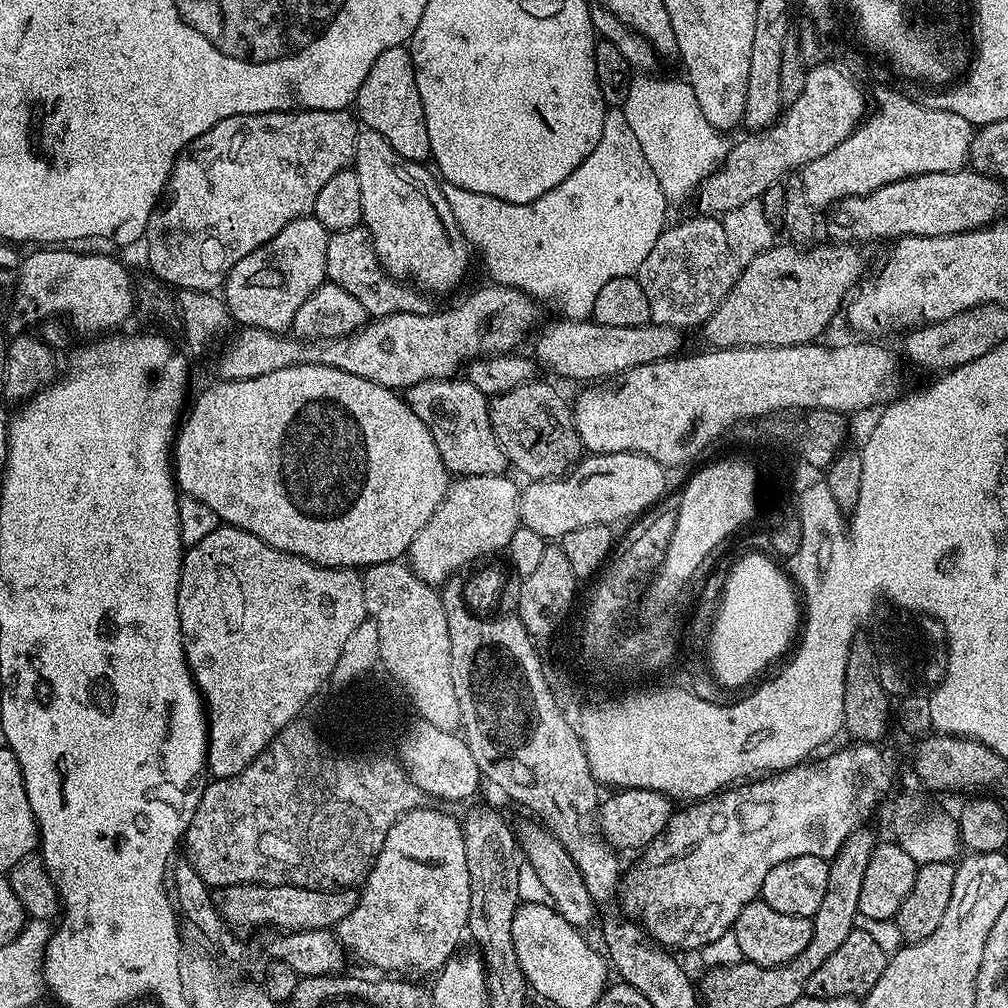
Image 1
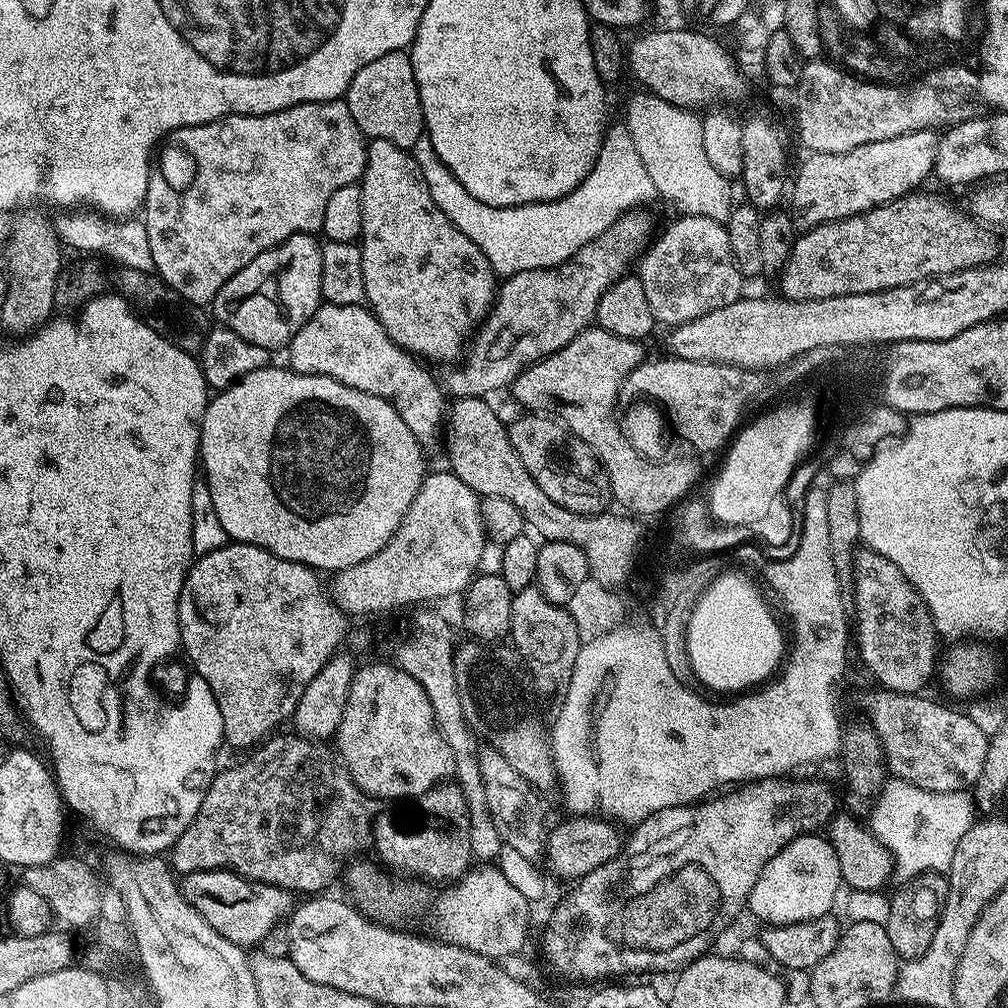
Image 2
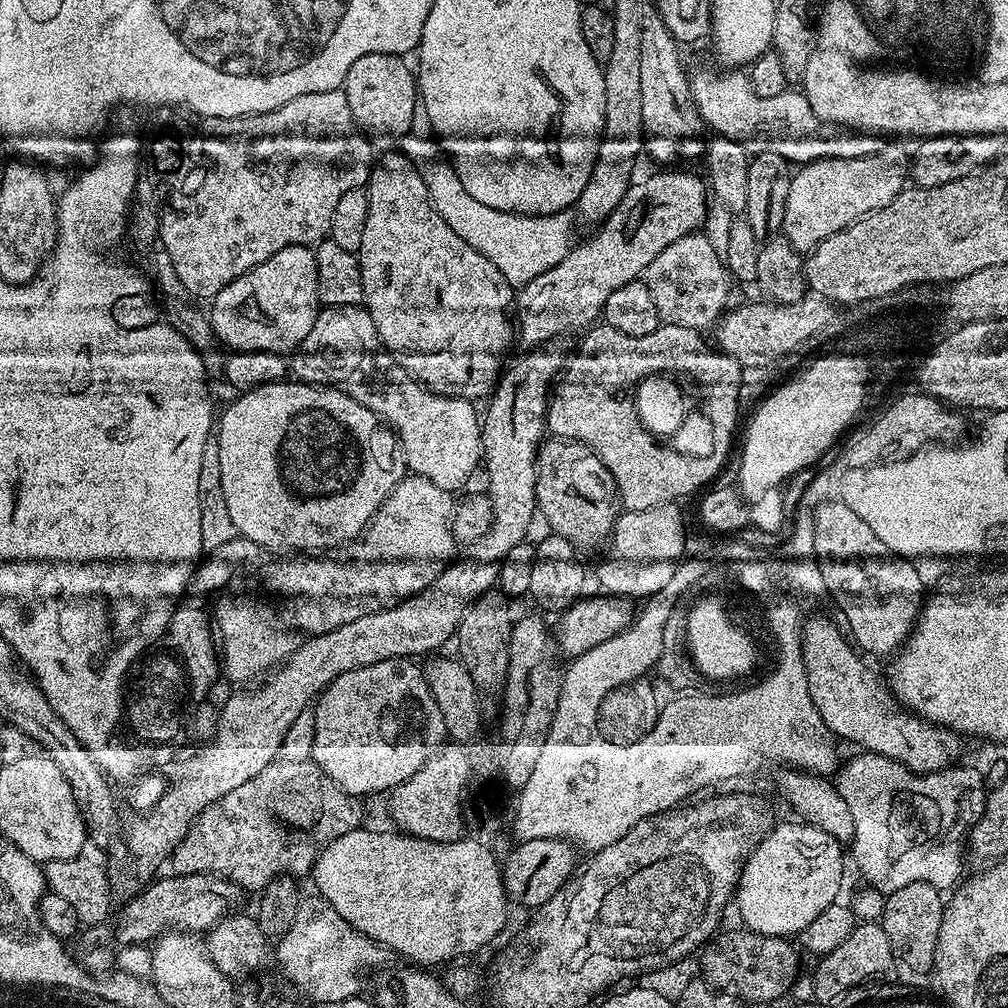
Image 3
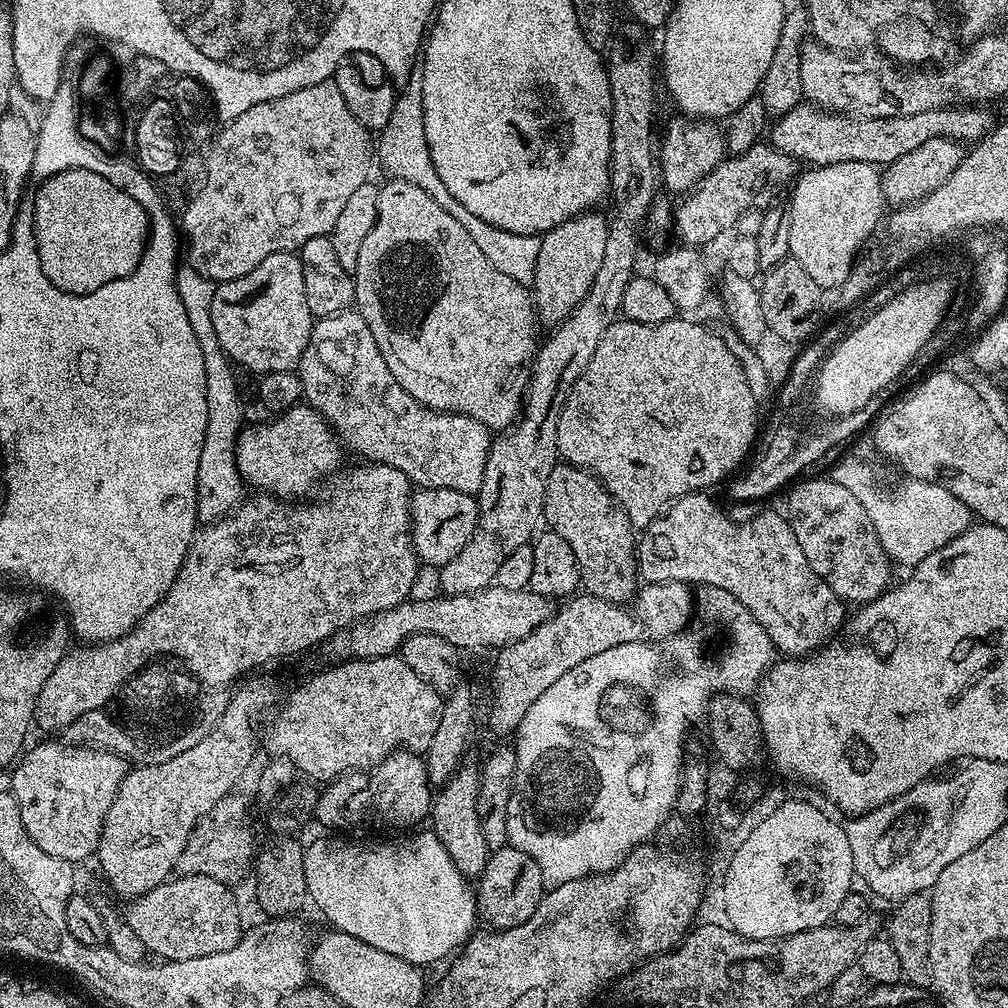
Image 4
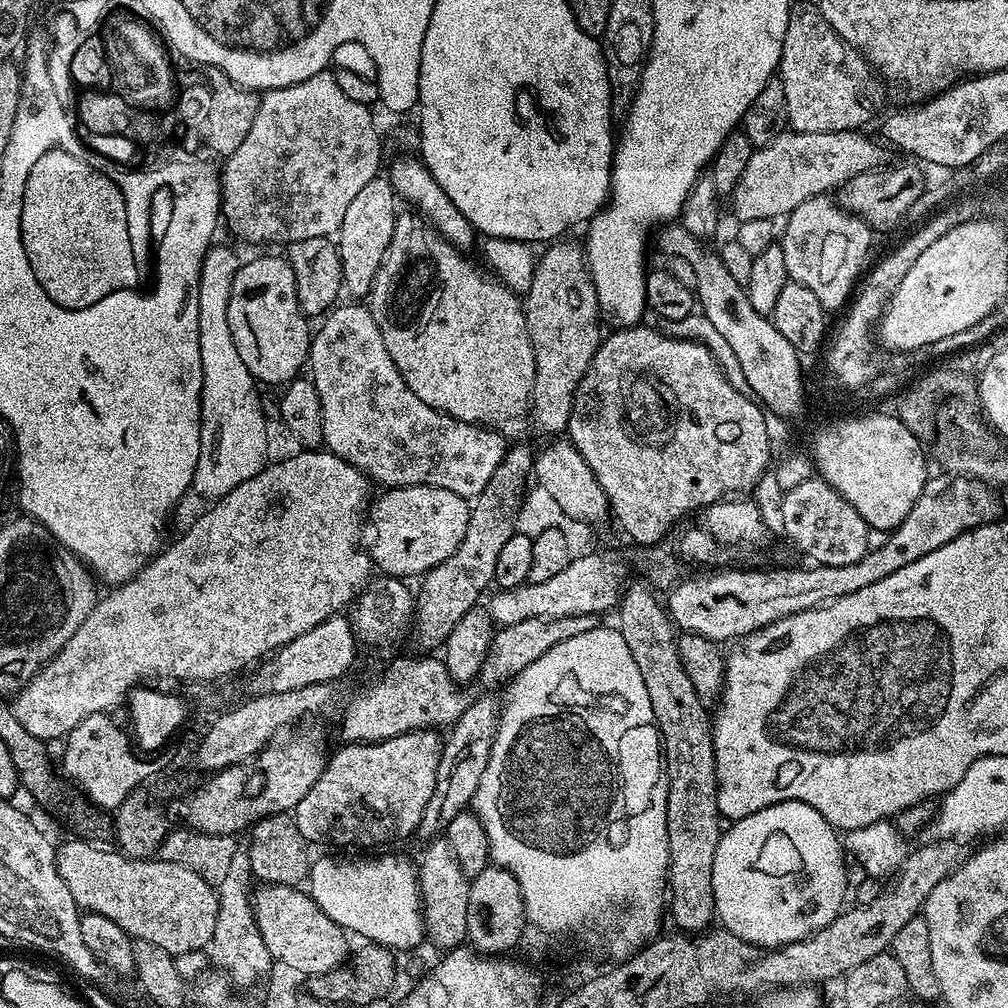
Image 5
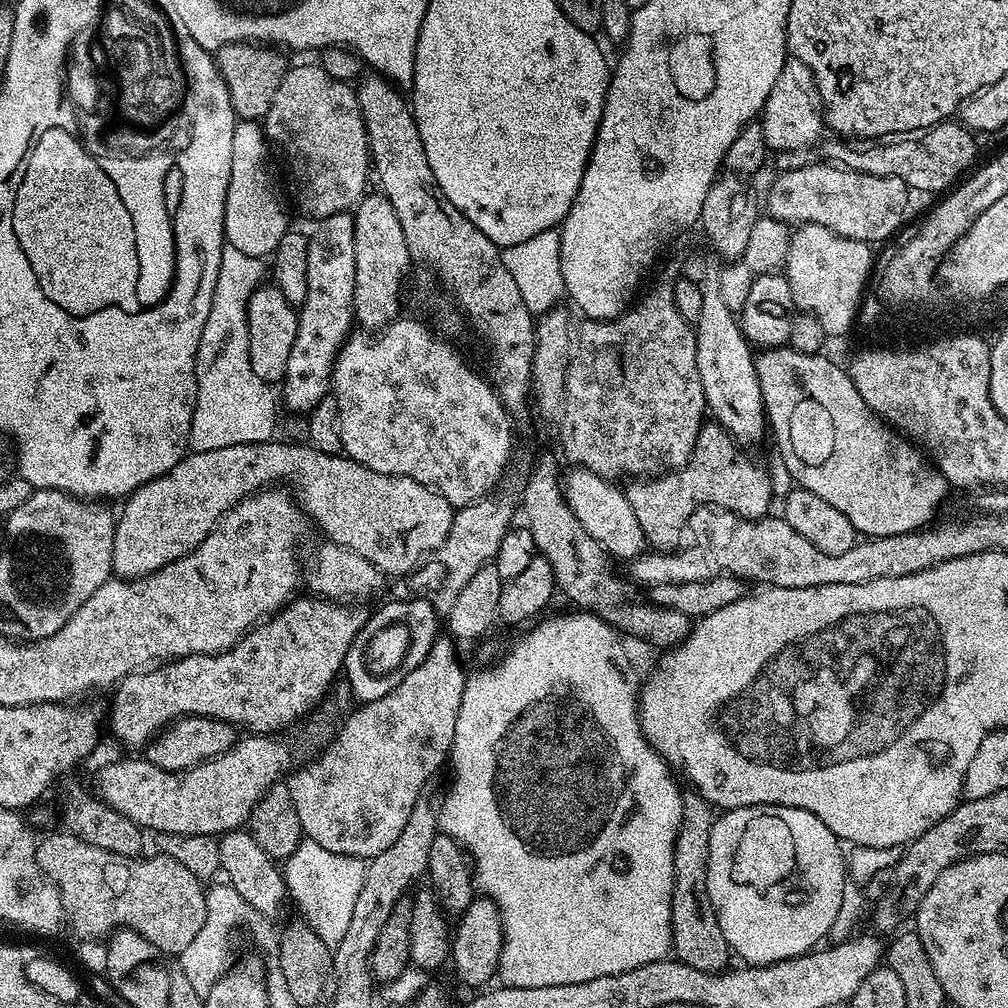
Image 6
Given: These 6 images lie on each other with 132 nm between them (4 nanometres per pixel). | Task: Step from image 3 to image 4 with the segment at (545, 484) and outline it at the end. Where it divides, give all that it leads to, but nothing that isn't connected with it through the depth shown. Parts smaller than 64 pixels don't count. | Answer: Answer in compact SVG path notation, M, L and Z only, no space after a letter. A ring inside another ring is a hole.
M567 462L553 466L546 482L542 520L554 534L558 534L558 538L566 538L570 550L574 550L580 571L580 588L587 595L622 605L627 605L635 597L638 591L637 537L628 516L592 473Z

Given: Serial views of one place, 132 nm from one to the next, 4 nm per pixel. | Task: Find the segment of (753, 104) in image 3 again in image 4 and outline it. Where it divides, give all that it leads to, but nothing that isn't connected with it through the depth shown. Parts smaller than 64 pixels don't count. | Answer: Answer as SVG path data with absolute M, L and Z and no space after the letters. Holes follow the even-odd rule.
M801 102L794 110L790 110L785 116L779 117L771 125L772 138L770 144L779 152L784 152L797 162L803 162L808 166L823 166L825 164L837 164L838 162L866 162L877 166L887 166L902 154L910 154L910 150L918 150L922 142L930 142L930 138L950 138L961 142L979 142L992 131L994 119L984 106L949 106L935 108L934 110L922 110L922 114L906 114L894 118L862 118L861 116L845 116L839 112L830 112L816 107L811 102Z

